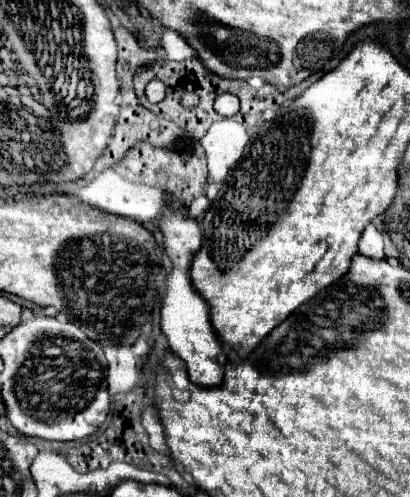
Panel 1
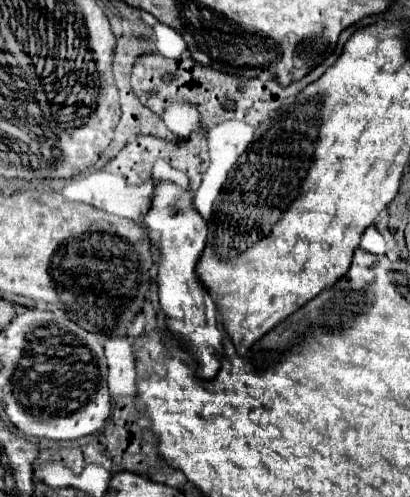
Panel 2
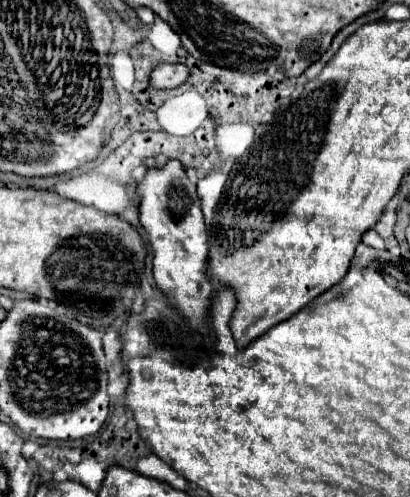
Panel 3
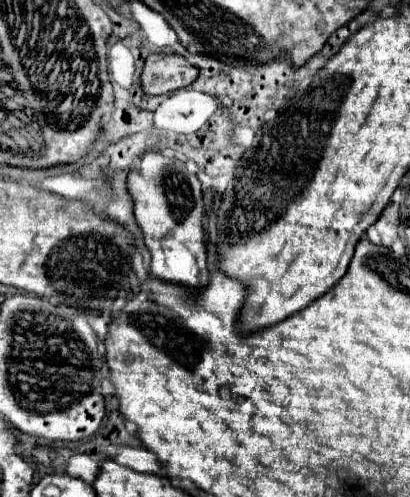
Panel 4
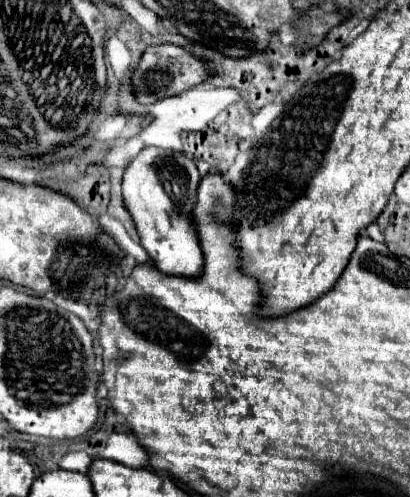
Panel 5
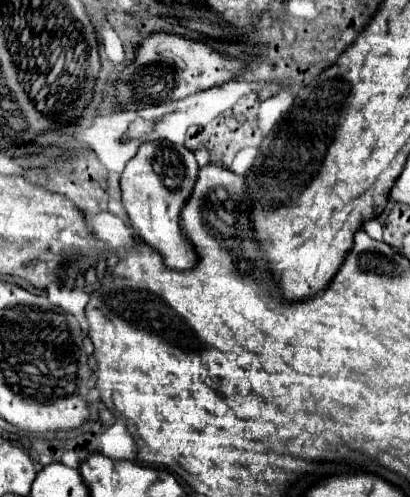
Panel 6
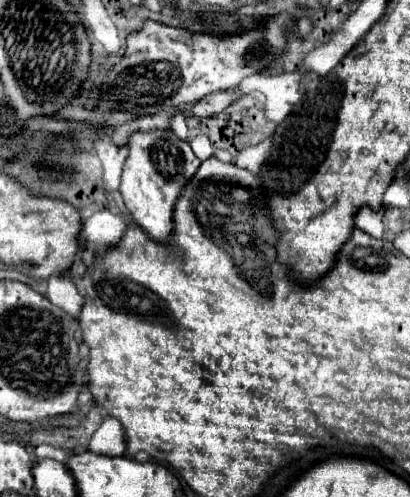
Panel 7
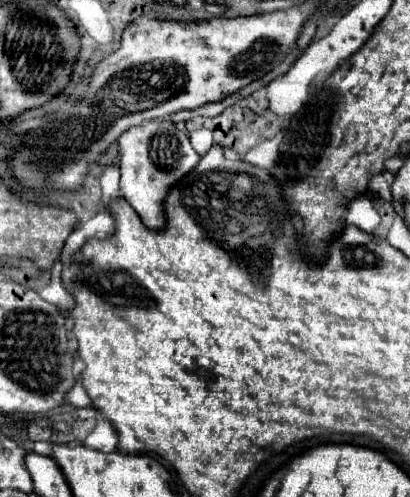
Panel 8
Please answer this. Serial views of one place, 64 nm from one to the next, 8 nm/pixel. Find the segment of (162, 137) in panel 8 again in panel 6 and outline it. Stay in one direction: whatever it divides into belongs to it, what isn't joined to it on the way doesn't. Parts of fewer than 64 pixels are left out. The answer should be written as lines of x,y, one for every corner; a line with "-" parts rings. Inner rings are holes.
146,142
138,154
126,164
122,172
122,204
130,216
134,234
144,240
152,250
164,256
168,268
192,268
196,264
196,250
180,228
180,208
188,202
198,176
198,162
184,146
172,146
170,142

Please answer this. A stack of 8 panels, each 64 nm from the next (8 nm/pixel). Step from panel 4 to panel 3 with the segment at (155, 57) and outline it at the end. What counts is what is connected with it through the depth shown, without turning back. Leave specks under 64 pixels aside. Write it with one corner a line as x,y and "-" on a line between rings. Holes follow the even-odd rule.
158,64
156,70
152,70
152,86
154,88
176,88
188,78
188,68
184,64

